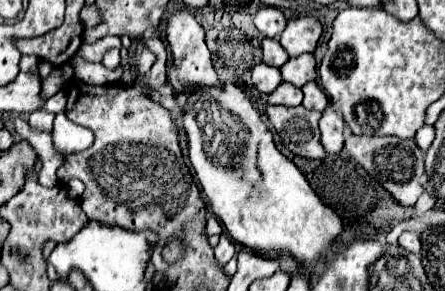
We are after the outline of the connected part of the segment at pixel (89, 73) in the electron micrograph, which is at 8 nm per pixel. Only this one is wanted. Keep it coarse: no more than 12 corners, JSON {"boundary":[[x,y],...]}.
{"boundary":[[77,59],[75,77],[91,85],[119,83],[123,67],[115,71],[101,63],[81,63]]}

